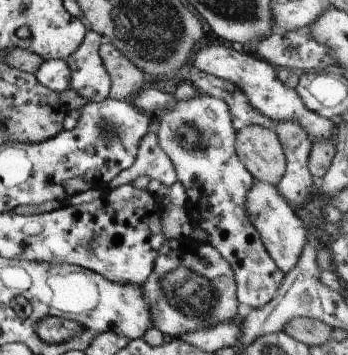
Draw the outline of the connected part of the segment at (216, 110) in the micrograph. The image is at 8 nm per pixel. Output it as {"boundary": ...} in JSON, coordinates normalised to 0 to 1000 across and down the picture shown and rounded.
{"boundary":[[[569,262],[543,282],[514,282],[497,296],[503,296],[497,307],[445,321],[443,366],[457,414],[491,448],[511,510],[534,538],[540,569],[529,589],[537,594],[549,625],[595,656],[595,682],[612,690],[635,713],[635,721],[661,741],[678,786],[684,854],[724,868],[756,868],[787,842],[790,825],[816,794],[819,772],[796,758],[790,735],[761,704],[750,662],[727,639],[716,594],[710,594],[710,549],[721,544],[716,532],[727,527],[733,507],[681,439],[681,420],[675,420],[681,372],[670,363],[658,296],[624,273]]]}

